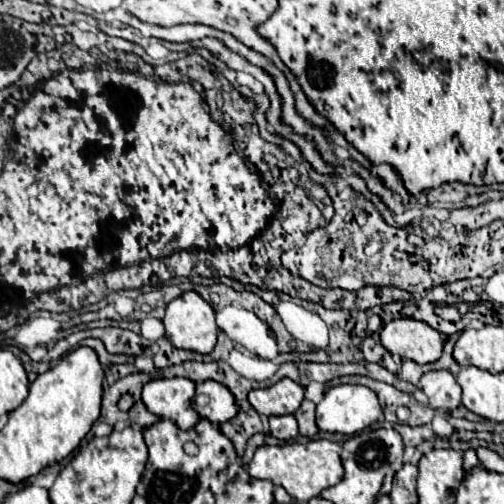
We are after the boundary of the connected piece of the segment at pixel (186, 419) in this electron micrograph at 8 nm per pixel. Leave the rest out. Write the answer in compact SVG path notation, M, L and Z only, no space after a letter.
M185 377L153 379L143 385L141 401L153 415L169 419L187 431L199 421L199 415L191 407L191 395L195 395L195 383Z

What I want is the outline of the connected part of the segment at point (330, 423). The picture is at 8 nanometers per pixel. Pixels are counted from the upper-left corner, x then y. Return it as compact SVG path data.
M359 385L331 387L321 403L317 403L315 423L321 431L353 435L373 425L383 409L373 391Z

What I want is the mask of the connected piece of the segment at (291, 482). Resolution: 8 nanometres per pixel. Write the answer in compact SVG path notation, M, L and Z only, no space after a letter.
M327 439L307 441L307 443L285 443L285 445L263 445L255 451L249 463L249 475L255 479L269 479L273 485L285 487L285 491L297 501L307 503L317 497L323 489L337 485L343 479L343 465L339 459L341 447Z

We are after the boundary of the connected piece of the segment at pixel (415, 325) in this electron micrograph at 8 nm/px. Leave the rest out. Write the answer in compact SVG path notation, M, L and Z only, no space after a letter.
M397 319L383 327L381 345L401 359L411 359L419 365L433 363L441 357L443 339L427 323L415 319Z

